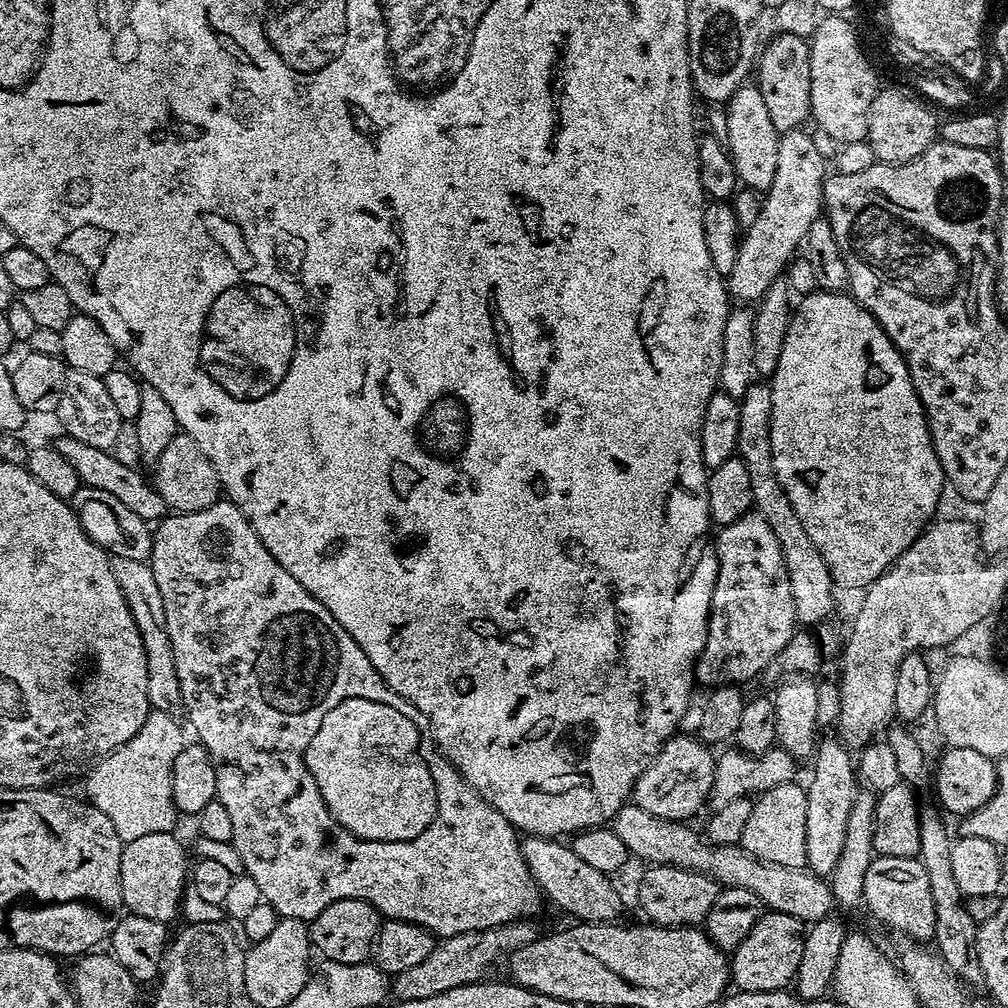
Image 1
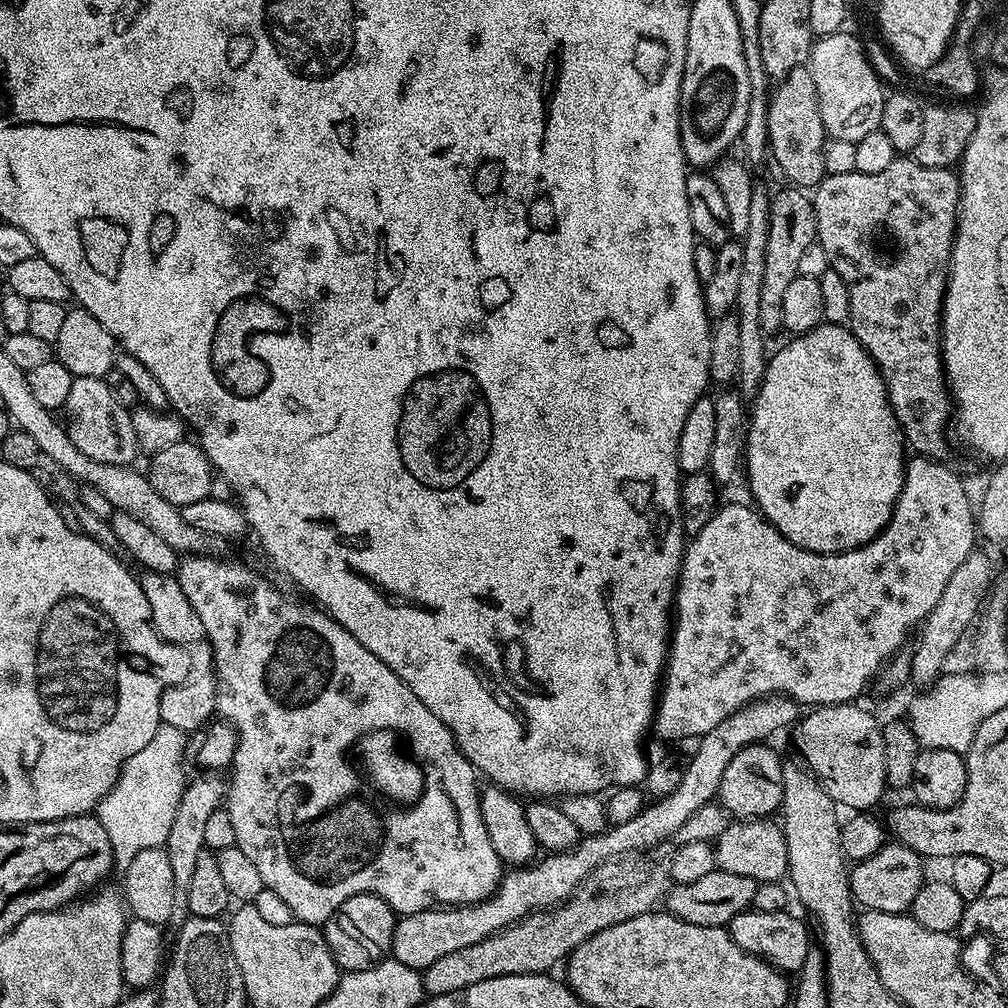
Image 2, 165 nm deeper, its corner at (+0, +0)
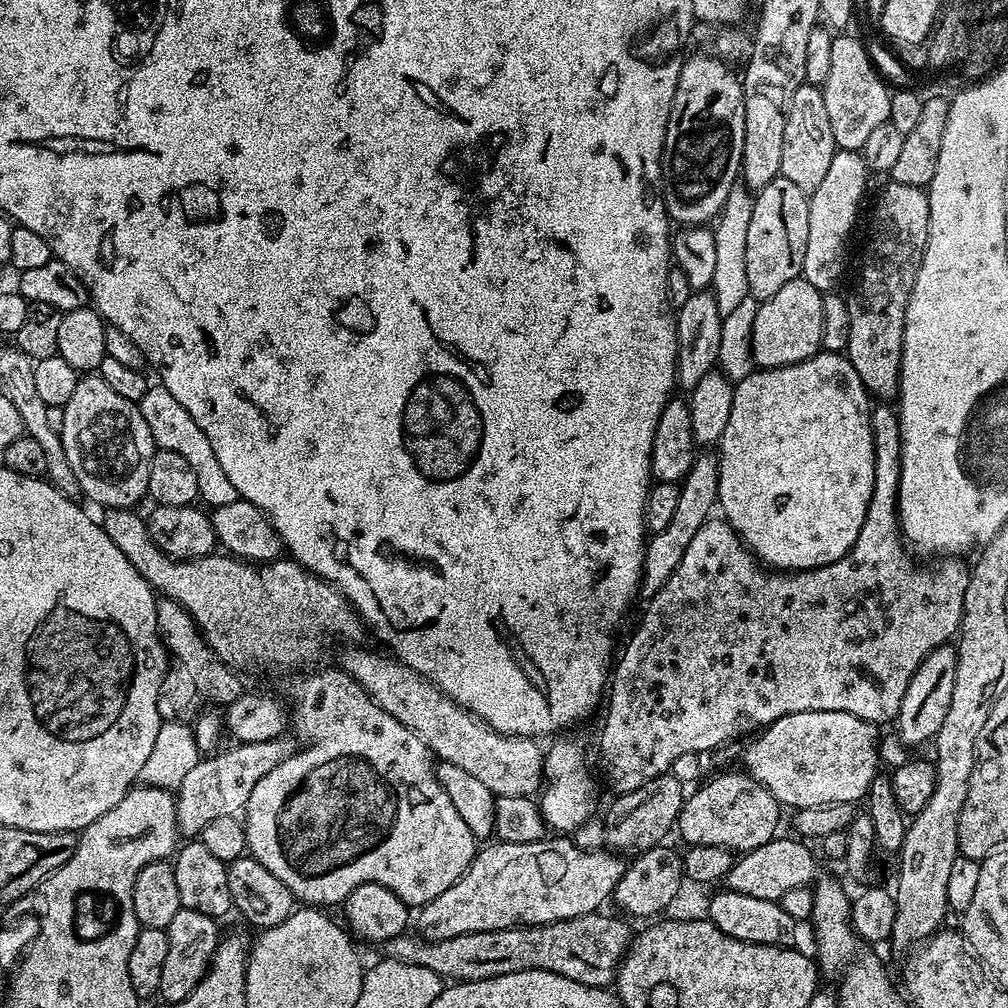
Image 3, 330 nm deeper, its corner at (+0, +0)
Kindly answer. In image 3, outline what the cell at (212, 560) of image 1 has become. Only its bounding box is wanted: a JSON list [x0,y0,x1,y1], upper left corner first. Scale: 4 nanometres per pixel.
[242,666,478,906]

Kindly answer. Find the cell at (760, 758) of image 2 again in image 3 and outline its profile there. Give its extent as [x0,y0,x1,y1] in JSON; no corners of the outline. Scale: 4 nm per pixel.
[678,771,782,854]

